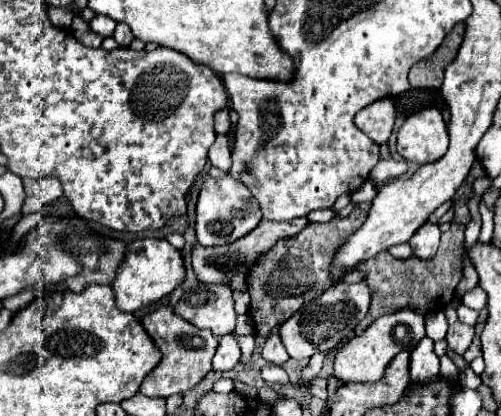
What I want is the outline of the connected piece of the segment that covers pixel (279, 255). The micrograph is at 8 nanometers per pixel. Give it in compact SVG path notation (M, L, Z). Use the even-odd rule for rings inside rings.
M355 207L349 217L331 219L327 223L309 223L301 233L279 241L271 251L261 255L257 265L249 275L249 313L255 323L255 333L259 337L269 337L289 315L293 315L301 305L317 299L325 289L331 287L331 267L335 253L347 241L347 237L357 231L367 213Z

